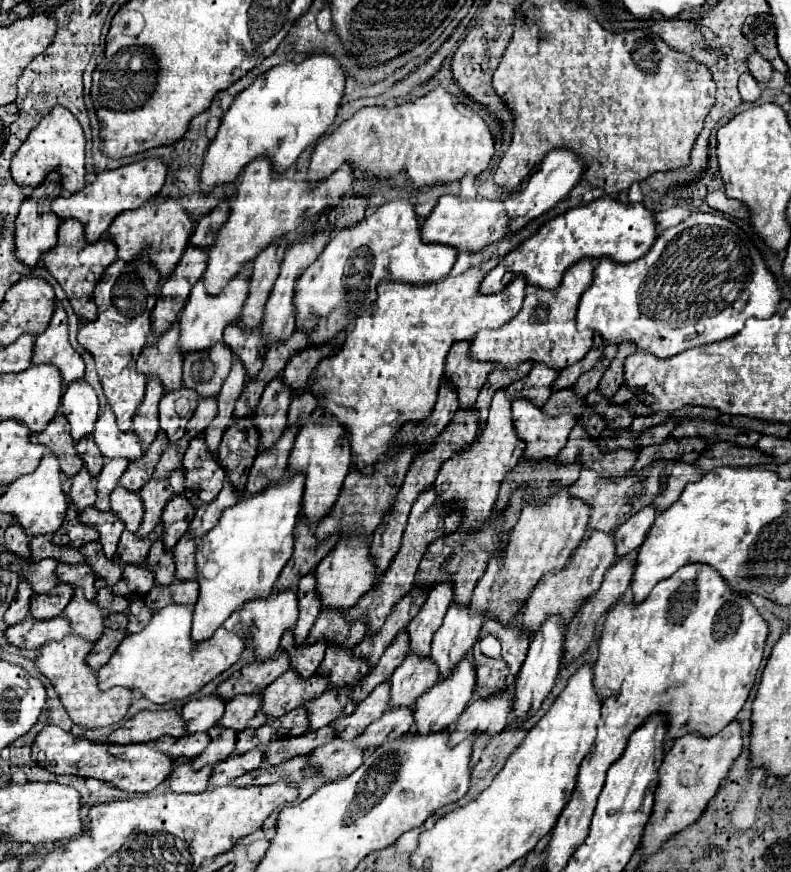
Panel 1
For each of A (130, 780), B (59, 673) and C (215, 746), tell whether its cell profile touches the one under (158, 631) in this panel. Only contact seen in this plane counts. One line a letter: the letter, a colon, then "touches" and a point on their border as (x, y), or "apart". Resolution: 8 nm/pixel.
A: apart
B: touches (110, 687)
C: apart

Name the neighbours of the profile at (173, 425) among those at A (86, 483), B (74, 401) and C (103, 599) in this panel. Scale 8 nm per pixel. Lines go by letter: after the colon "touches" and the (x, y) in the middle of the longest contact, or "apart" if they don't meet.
A: apart
B: apart
C: apart

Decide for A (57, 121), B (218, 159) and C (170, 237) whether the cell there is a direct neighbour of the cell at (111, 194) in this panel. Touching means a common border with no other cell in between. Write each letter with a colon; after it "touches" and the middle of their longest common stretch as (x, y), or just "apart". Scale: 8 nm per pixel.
A: touches (74, 191)
B: apart
C: touches (127, 210)

